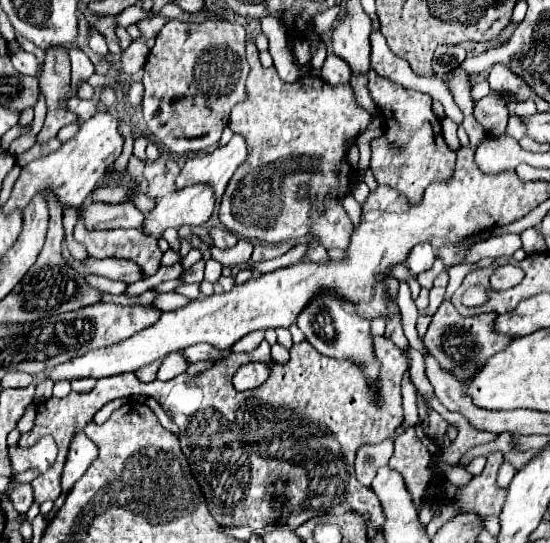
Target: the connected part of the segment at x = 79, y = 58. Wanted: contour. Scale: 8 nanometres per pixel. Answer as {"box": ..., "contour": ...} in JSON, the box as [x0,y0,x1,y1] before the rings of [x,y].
{"box":[70,48,94,92],"contour":[[[70,48],[70,62],[72,62],[72,90],[76,92],[80,80],[86,80],[94,74],[94,64],[86,60],[80,48]]]}

